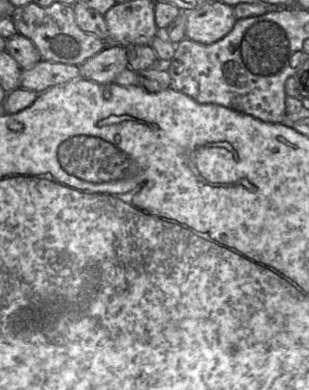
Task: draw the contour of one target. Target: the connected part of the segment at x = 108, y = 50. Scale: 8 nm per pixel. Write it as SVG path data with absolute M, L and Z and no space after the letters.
M108 44L78 67L82 78L100 84L112 83L128 67L126 50L120 45Z

